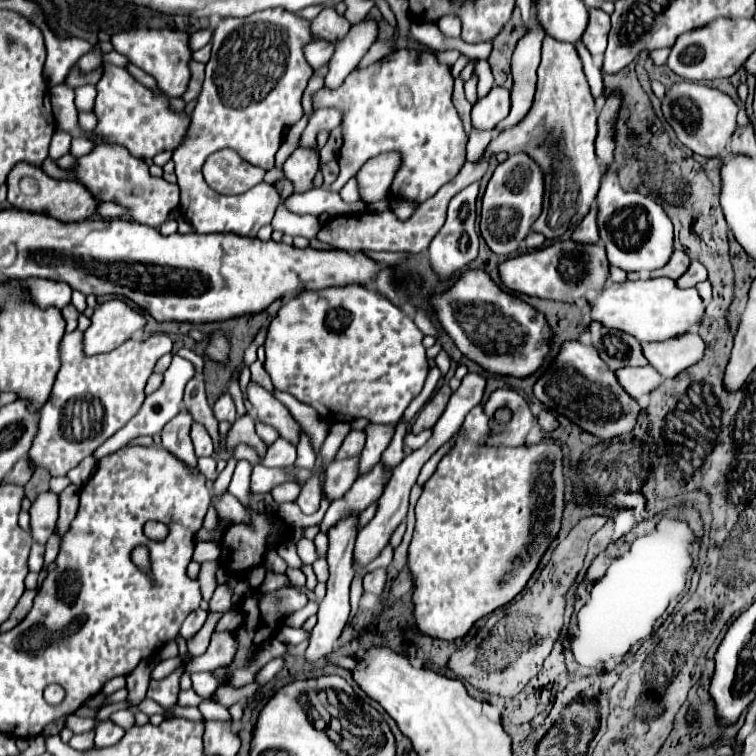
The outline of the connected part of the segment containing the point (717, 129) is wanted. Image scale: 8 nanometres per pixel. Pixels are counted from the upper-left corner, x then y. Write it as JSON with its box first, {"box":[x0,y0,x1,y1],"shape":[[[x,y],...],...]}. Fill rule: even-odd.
{"box":[662,82,738,158],"shape":[[[694,82],[674,84],[662,100],[662,112],[668,124],[674,128],[676,138],[694,154],[700,154],[704,158],[718,158],[720,152],[726,150],[728,140],[732,138],[738,126],[738,106],[734,104],[734,100],[716,88],[708,88],[704,84]]]}

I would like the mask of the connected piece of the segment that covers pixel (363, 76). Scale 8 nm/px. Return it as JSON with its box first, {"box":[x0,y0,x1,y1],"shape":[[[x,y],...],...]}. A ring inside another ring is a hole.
{"box":[314,48,468,202],"shape":[[[400,48],[364,70],[354,70],[338,90],[322,88],[320,92],[316,92],[314,94],[316,108],[332,106],[344,110],[342,120],[344,146],[338,158],[340,176],[330,186],[330,192],[340,192],[342,186],[360,170],[360,166],[366,160],[392,150],[400,152],[402,164],[401,171],[394,177],[390,196],[424,202],[434,196],[444,184],[448,184],[462,170],[466,162],[466,144],[468,144],[468,134],[464,134],[464,124],[458,116],[458,110],[452,104],[452,86],[454,80],[450,76],[450,68],[438,64],[430,50]]]}

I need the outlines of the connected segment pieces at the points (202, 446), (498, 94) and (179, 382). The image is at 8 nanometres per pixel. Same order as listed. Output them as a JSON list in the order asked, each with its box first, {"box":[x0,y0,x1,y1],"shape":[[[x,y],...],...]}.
[{"box":[190,422,214,456],"shape":[[[198,422],[192,424],[192,430],[190,430],[190,438],[192,438],[192,444],[194,444],[194,452],[196,456],[214,456],[214,448],[212,448],[212,440],[206,432],[206,428]]]},{"box":[472,84,510,130],"shape":[[[494,84],[492,90],[480,98],[472,108],[472,124],[476,128],[492,130],[510,112],[510,90]]]},{"box":[92,354,194,460],"shape":[[[174,354],[174,356],[172,356],[172,364],[170,364],[168,370],[164,372],[164,384],[162,384],[162,388],[158,388],[154,394],[146,396],[146,400],[144,400],[140,412],[138,412],[122,430],[118,430],[118,432],[116,432],[114,436],[110,436],[102,446],[98,446],[92,456],[94,456],[96,460],[100,460],[102,456],[106,456],[106,454],[110,454],[110,452],[116,452],[116,450],[120,450],[122,446],[130,444],[130,442],[132,442],[134,438],[138,438],[138,436],[144,436],[144,434],[146,434],[146,436],[154,436],[154,434],[158,434],[158,432],[164,428],[164,424],[166,424],[170,418],[174,418],[174,416],[182,410],[184,386],[186,386],[186,382],[188,382],[192,376],[194,376],[192,364],[190,364],[188,360],[184,360],[184,358],[180,358],[178,354]]]}]

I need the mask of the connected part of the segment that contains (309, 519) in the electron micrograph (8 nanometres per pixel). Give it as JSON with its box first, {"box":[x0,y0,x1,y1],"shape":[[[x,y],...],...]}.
{"box":[278,494,330,527],"shape":[[[322,494],[322,500],[320,500],[320,508],[313,515],[303,515],[296,502],[289,502],[280,505],[278,515],[289,526],[309,527],[321,523],[326,510],[328,510],[328,506],[330,506],[330,500],[326,500],[326,496]]]}

